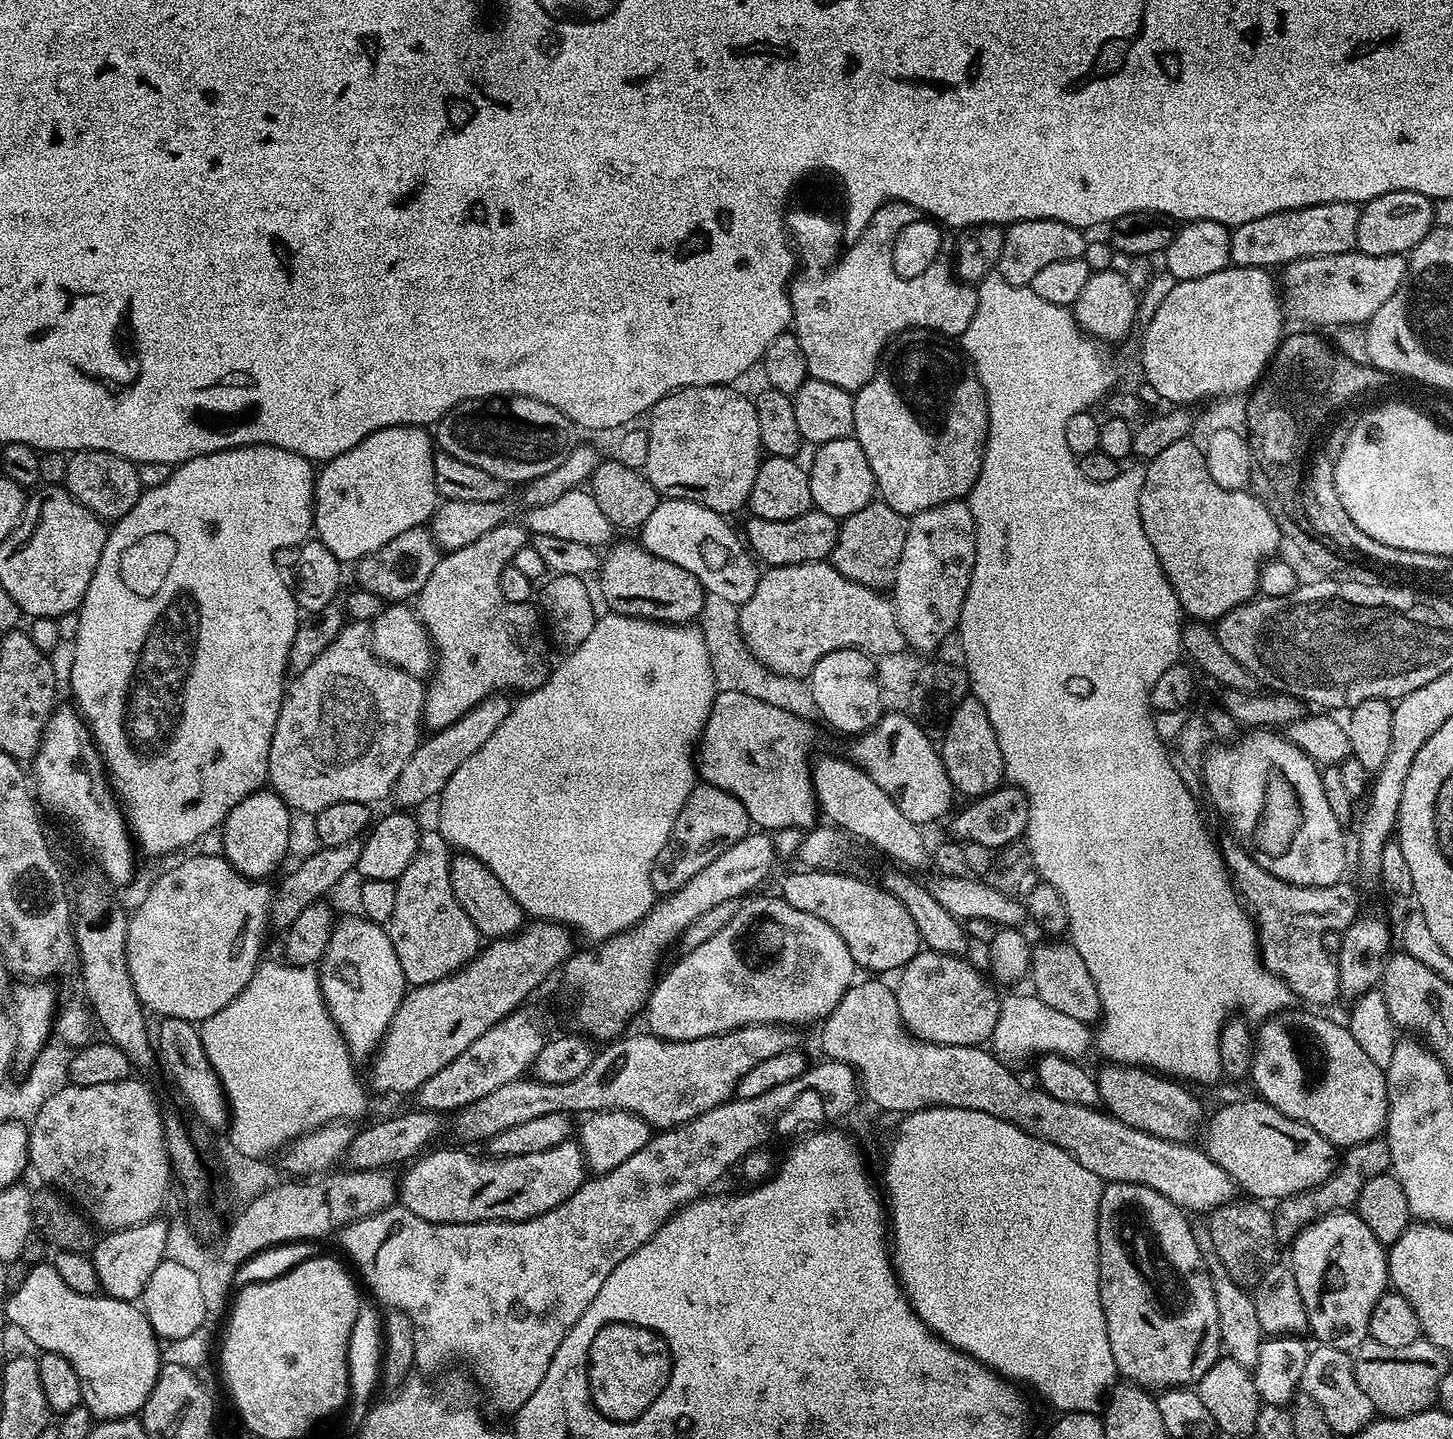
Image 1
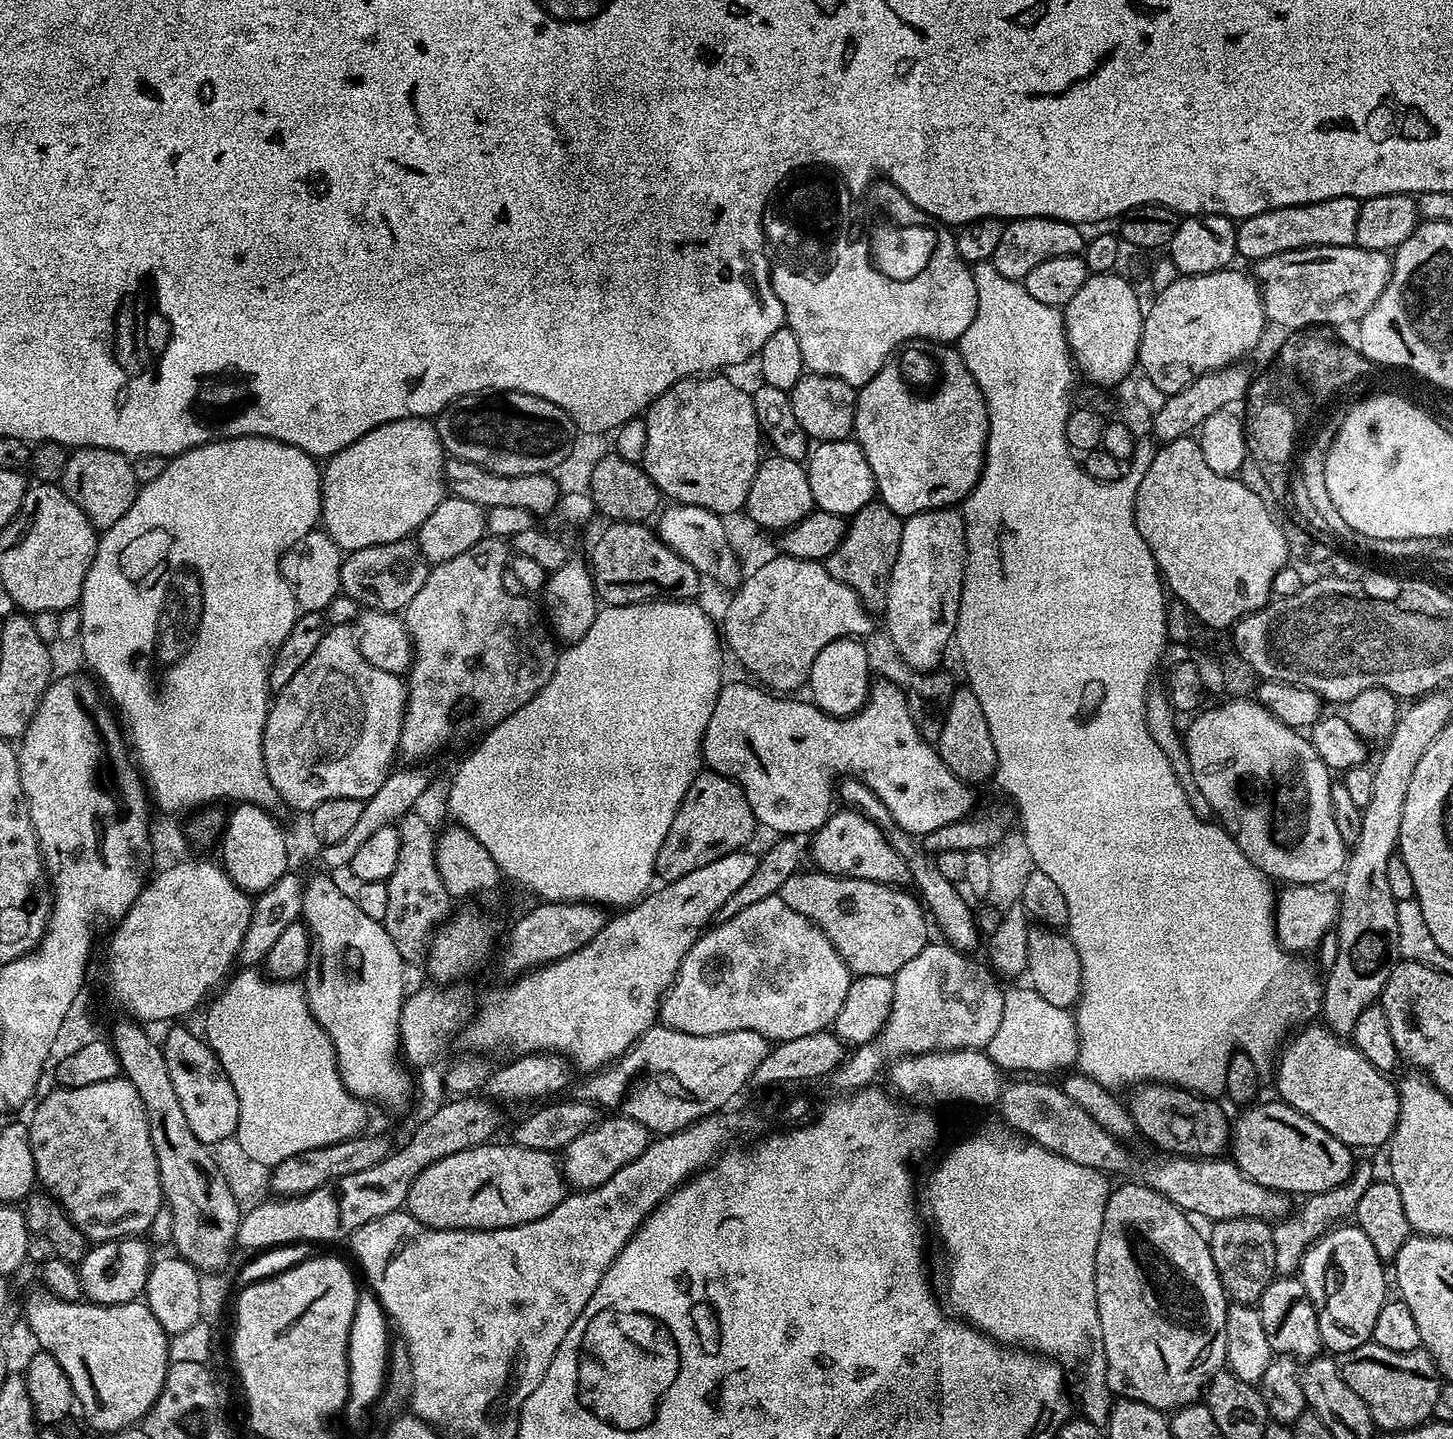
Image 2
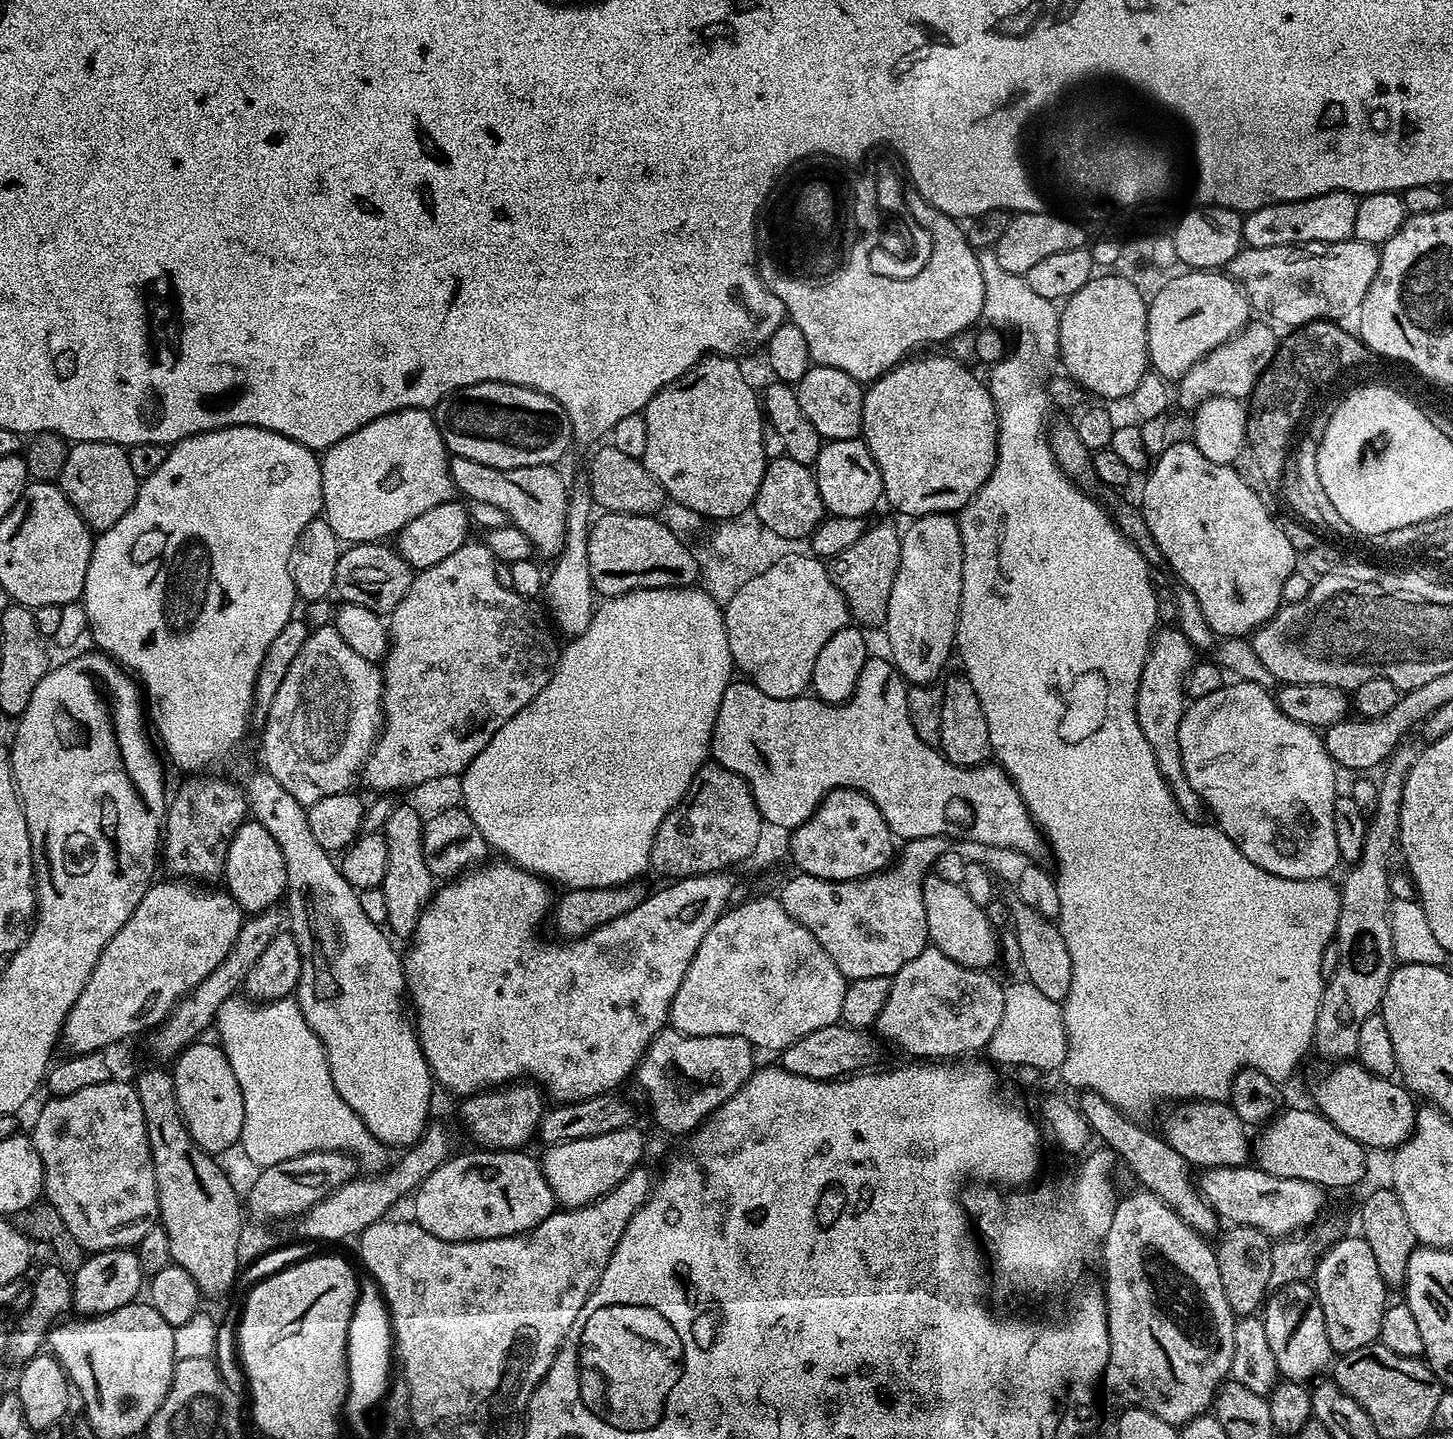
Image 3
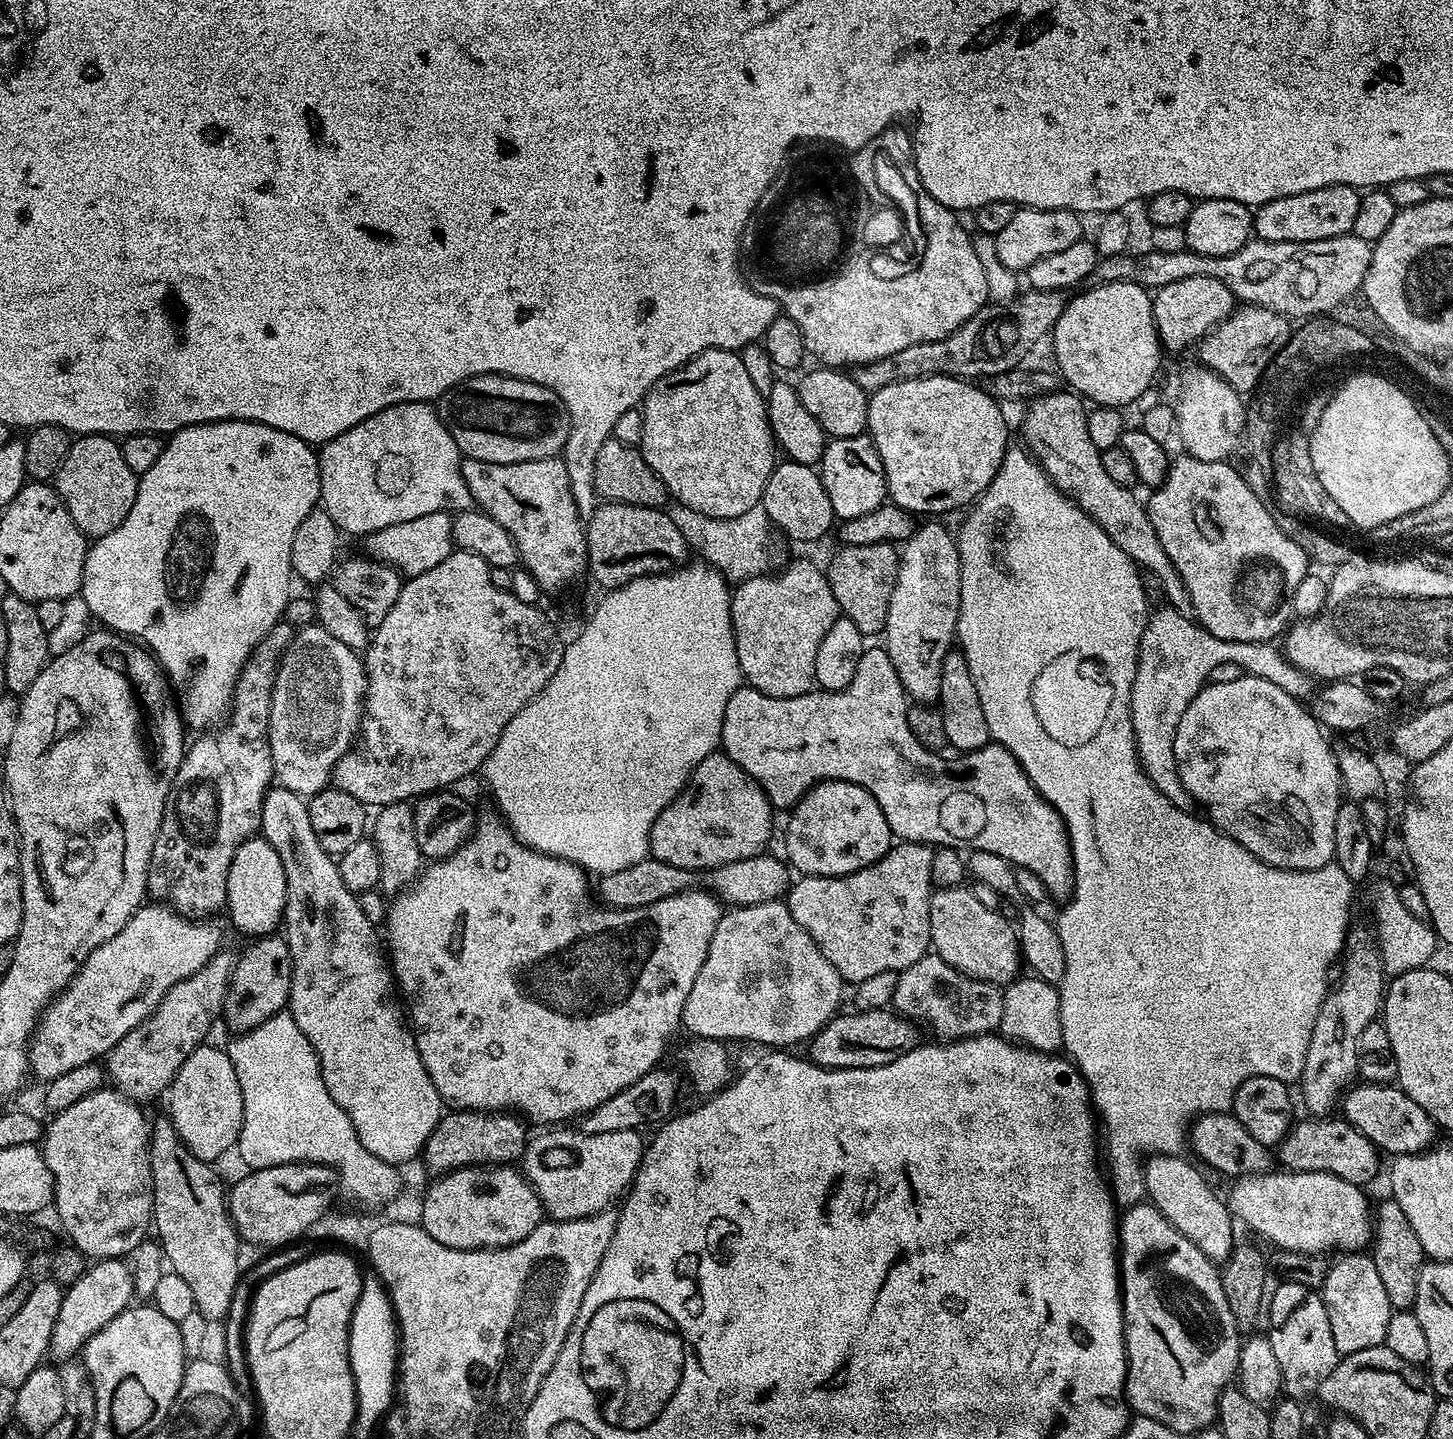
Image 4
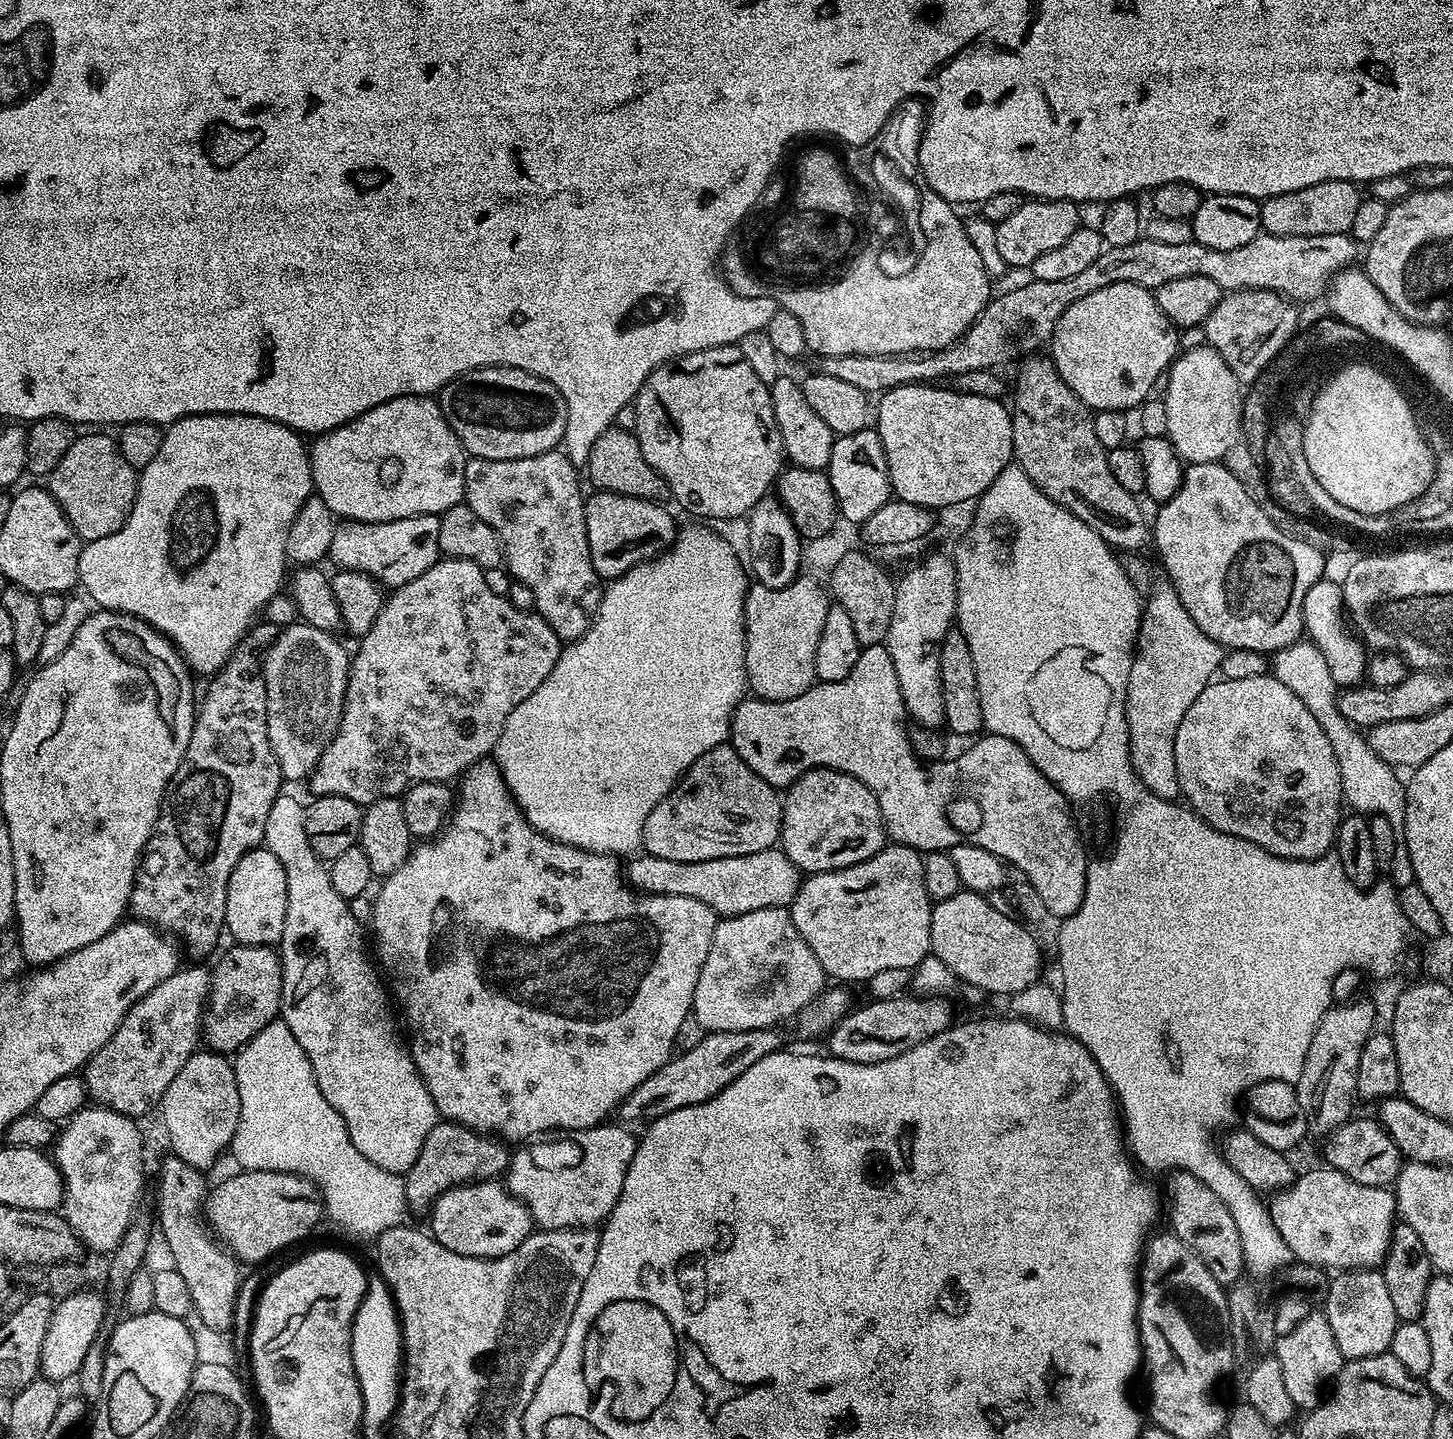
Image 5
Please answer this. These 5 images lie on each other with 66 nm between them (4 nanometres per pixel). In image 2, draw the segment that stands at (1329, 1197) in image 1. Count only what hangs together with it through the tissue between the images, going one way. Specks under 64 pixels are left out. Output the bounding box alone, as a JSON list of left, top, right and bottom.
[1272,1163,1374,1273]

